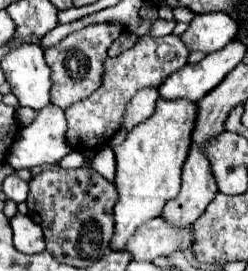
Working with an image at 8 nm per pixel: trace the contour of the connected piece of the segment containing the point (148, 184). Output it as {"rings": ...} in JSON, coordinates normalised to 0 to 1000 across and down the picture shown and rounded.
{"rings":[[[645,362],[629,376],[629,413],[589,450],[565,450],[500,531],[460,546],[476,583],[468,686],[484,731],[460,760],[468,841],[444,886],[444,923],[508,923],[508,893],[540,871],[548,841],[645,797],[661,753],[718,723],[734,605],[758,576],[782,435],[790,384],[766,391],[758,376],[669,376]]]}

